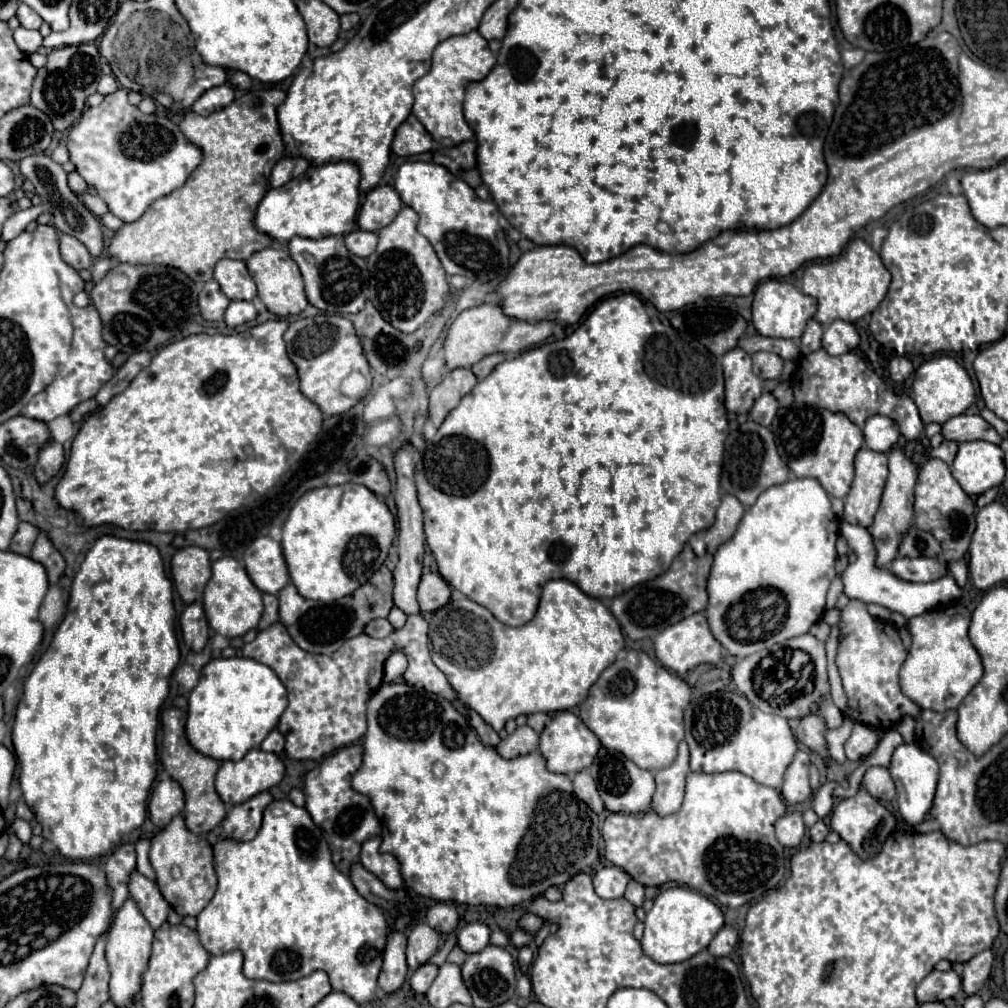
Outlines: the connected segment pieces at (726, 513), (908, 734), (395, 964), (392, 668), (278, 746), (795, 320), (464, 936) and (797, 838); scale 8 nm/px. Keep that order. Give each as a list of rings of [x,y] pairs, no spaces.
[[[735,495],[721,497],[715,525],[709,531],[703,531],[697,535],[705,543],[705,549],[709,555],[713,555],[719,549],[719,545],[723,545],[725,541],[729,541],[735,535],[743,513],[745,513],[745,507],[739,503],[739,499]]]
[[[905,717],[905,719],[901,719],[901,721],[895,725],[895,729],[903,735],[905,743],[911,743],[911,741],[913,741],[913,727],[915,727],[915,719],[913,719],[913,717]]]
[[[393,931],[393,935],[387,939],[385,955],[383,955],[383,967],[379,973],[379,987],[385,993],[395,993],[401,989],[401,985],[407,979],[407,961],[405,961],[405,933]]]
[[[393,653],[385,661],[385,679],[395,681],[405,673],[405,669],[407,669],[407,657],[403,653]]]
[[[273,729],[273,731],[267,735],[267,739],[261,743],[261,749],[263,749],[263,751],[271,751],[271,753],[275,753],[275,755],[281,755],[281,753],[283,753],[283,747],[285,747],[285,737],[283,737],[281,731],[277,731],[277,729]]]
[[[769,279],[759,283],[753,299],[753,325],[763,337],[783,337],[783,339],[799,339],[807,321],[817,311],[817,299],[801,293],[795,285],[785,283],[782,279]]]
[[[467,923],[457,933],[459,947],[465,953],[479,953],[479,951],[483,951],[489,945],[489,937],[491,937],[491,929],[487,925],[483,925],[483,923]]]
[[[791,811],[787,813],[785,817],[781,817],[777,823],[775,823],[775,831],[777,831],[777,839],[783,847],[789,847],[789,849],[795,849],[803,843],[803,837],[805,837],[805,825],[803,825],[803,819],[801,819],[801,811]]]

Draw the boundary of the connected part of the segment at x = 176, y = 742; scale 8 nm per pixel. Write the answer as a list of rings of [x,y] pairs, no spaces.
[[[167,709],[161,715],[163,725],[163,743],[161,743],[161,763],[165,771],[181,783],[185,791],[185,825],[195,835],[207,835],[213,831],[225,817],[225,805],[215,791],[215,775],[219,771],[219,761],[205,757],[197,749],[193,749],[185,737],[185,721],[187,713],[183,709]]]

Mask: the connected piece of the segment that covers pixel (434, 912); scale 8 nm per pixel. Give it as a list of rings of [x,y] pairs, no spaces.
[[[437,903],[433,905],[429,911],[427,911],[427,923],[429,927],[433,927],[435,931],[443,933],[443,935],[449,935],[457,929],[459,925],[459,915],[455,911],[453,905],[447,905],[447,903]]]

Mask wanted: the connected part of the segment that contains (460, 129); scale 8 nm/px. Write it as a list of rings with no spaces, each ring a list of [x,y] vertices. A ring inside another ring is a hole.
[[[479,31],[457,35],[437,45],[437,49],[433,51],[431,71],[413,85],[415,95],[413,115],[417,115],[417,119],[425,125],[425,129],[437,143],[441,143],[443,147],[455,147],[475,137],[473,129],[465,123],[461,111],[465,91],[469,83],[485,79],[493,67],[495,67],[495,55],[489,51],[487,41],[479,35]]]

